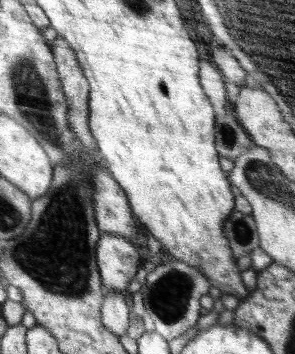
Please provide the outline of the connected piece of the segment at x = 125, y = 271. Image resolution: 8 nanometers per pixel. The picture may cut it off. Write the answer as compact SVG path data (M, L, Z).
M103 232L100 241L97 242L96 262L98 270L101 271L106 290L128 290L129 283L135 279L135 274L139 270L139 252L119 234L107 234Z

